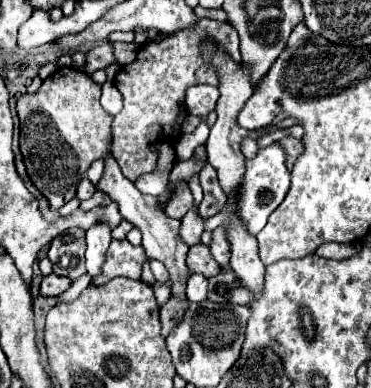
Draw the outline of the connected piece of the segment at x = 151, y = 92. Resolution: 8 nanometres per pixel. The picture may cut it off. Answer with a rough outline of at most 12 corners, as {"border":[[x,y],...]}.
{"border":[[198,19],[118,71],[112,157],[136,181],[180,133],[186,89],[220,83],[200,55],[236,63],[230,23]]}

